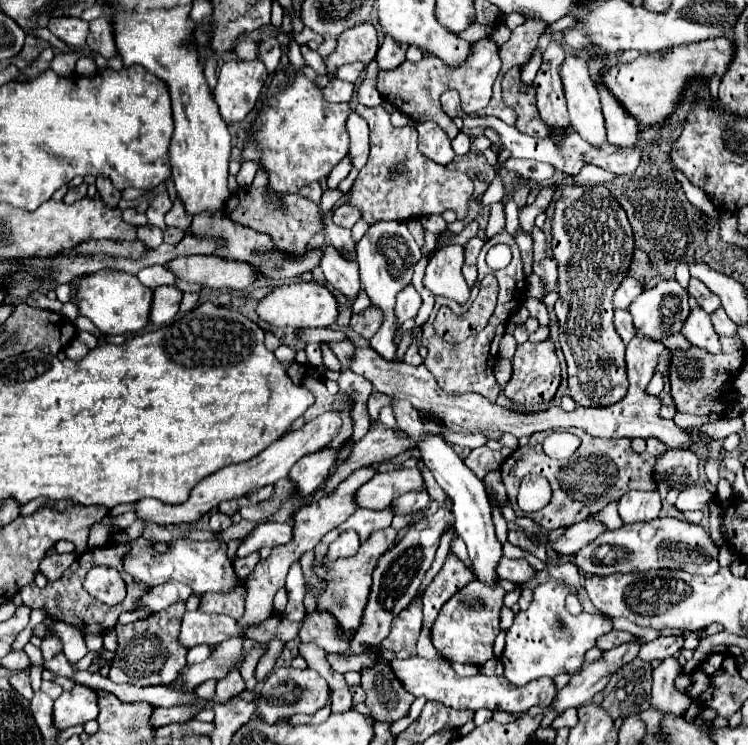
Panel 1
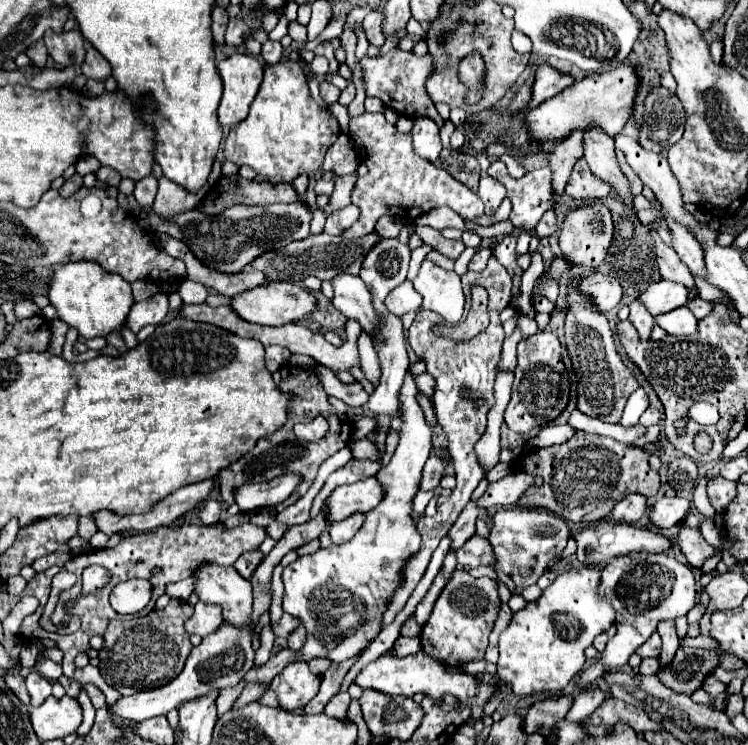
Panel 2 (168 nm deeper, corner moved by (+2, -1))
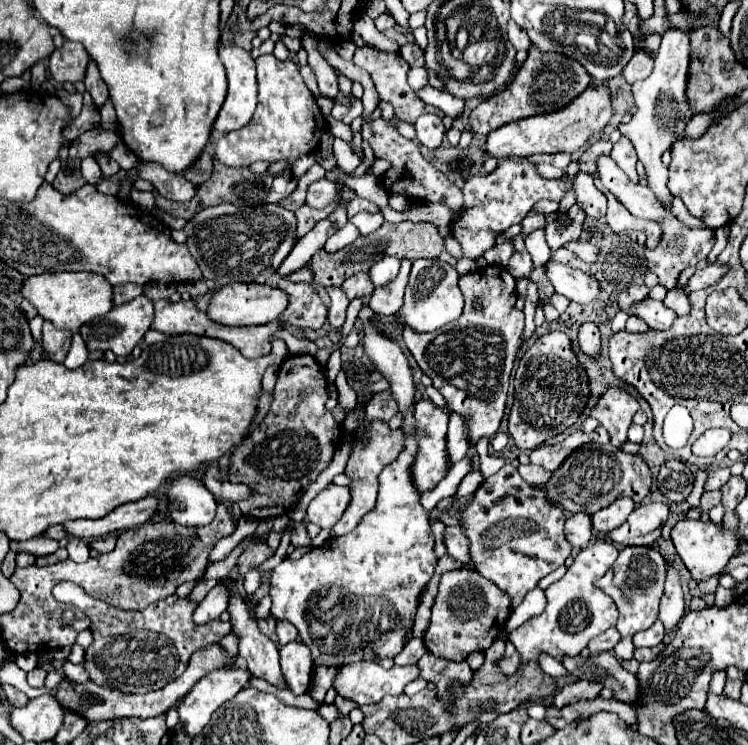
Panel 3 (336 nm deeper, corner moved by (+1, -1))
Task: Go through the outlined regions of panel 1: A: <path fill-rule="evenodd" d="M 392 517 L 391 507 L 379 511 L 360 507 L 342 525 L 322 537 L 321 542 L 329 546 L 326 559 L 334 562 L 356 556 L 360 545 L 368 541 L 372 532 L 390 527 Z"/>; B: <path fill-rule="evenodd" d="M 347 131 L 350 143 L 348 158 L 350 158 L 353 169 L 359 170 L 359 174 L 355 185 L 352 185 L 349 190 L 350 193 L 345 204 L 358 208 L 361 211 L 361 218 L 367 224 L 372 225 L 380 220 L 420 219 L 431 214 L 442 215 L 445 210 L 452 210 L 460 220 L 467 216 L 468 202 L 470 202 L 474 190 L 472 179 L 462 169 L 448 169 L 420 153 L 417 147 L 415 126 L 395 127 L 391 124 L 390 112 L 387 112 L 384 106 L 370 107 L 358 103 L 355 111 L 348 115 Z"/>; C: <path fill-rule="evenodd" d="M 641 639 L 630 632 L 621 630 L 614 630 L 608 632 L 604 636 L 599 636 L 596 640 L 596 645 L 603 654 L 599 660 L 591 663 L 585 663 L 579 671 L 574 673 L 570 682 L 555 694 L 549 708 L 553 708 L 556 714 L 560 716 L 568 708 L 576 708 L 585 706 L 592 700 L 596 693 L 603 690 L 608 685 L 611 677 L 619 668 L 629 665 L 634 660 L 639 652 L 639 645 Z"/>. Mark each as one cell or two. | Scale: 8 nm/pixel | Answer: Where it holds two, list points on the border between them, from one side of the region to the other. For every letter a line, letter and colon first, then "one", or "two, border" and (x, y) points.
A: two, border (361, 543), (358, 540), (358, 533), (353, 529), (348, 529), (328, 545)
B: two, border (355, 110), (368, 126), (368, 157), (366, 163), (359, 171)
C: two, border (639, 642), (629, 641), (621, 643), (603, 653)

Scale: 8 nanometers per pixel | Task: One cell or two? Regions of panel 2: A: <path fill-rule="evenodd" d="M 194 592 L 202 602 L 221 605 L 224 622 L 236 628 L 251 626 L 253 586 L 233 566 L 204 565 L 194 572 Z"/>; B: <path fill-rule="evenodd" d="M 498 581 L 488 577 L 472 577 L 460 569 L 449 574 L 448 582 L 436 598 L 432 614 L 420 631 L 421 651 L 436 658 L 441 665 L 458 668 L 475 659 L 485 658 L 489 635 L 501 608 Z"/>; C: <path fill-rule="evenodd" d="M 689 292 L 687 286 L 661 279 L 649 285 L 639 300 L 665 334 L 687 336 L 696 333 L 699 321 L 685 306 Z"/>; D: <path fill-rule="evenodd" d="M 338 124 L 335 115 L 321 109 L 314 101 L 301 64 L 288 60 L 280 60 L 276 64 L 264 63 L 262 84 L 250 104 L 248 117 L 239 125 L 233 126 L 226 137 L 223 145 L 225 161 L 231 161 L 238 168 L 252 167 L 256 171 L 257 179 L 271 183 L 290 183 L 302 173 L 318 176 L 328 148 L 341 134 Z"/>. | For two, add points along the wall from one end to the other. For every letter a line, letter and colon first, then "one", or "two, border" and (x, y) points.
A: one
B: one
C: two, border (684, 306), (672, 308), (654, 317)
D: one

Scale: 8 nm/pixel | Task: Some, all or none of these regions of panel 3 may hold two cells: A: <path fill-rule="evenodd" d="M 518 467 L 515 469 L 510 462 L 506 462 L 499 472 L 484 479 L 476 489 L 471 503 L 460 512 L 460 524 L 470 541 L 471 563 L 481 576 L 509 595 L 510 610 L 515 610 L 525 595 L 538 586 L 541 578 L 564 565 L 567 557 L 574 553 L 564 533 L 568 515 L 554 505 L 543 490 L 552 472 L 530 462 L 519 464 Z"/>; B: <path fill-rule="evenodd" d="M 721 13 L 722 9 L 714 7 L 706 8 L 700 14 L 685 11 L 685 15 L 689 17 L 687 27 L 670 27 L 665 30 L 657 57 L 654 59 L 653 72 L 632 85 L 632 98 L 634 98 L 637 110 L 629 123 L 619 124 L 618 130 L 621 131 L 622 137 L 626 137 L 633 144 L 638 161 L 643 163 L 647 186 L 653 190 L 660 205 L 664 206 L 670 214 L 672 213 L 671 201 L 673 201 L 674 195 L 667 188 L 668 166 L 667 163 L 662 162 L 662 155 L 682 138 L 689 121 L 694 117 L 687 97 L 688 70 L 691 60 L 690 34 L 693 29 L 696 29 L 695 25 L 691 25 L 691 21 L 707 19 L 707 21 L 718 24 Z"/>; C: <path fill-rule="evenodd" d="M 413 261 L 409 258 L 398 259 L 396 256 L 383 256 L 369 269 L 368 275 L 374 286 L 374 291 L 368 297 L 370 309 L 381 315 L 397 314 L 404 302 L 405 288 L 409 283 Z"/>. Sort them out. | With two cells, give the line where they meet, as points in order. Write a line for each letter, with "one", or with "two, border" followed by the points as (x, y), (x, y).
A: two, border (518, 469), (520, 476), (527, 483), (533, 487), (542, 487)
B: one
C: two, border (400, 260), (398, 272), (393, 279), (387, 284), (374, 288)

